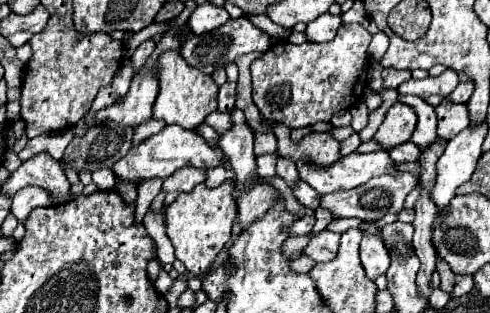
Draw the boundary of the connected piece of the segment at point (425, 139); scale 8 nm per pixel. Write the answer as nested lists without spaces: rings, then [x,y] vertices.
[[[399,97],[401,103],[407,103],[415,109],[417,117],[419,117],[419,123],[417,123],[417,129],[411,137],[411,141],[415,145],[419,145],[421,149],[427,149],[429,145],[433,145],[437,141],[437,115],[435,115],[435,109],[423,101],[421,97]]]

